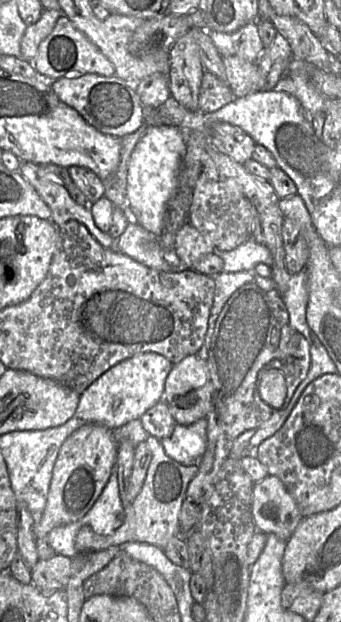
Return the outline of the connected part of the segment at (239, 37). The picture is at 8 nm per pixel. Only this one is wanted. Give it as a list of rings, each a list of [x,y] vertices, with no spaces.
[[[249,22],[233,33],[212,31],[210,37],[222,57],[237,55],[257,62],[264,51],[257,22]]]

